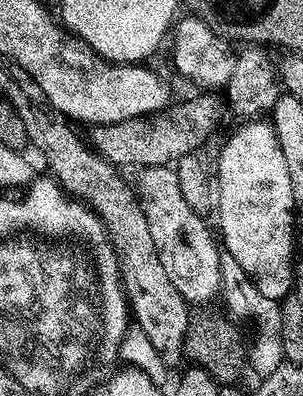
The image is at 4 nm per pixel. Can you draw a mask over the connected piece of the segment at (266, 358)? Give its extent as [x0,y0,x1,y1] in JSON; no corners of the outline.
[219,251,284,378]

